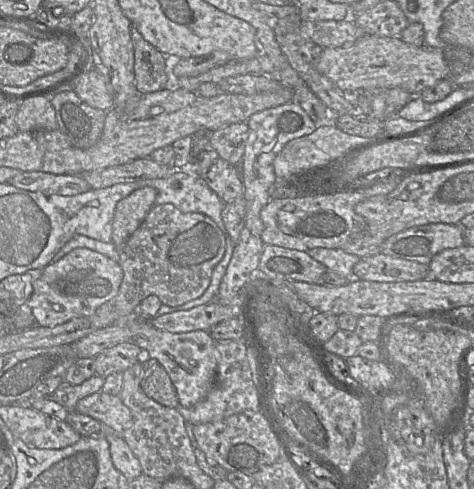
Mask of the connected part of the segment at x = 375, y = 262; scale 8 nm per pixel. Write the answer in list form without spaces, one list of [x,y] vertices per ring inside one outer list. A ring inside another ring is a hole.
[[[384,253],[360,258],[353,271],[355,278],[375,282],[400,282],[424,280],[428,265],[395,258]]]

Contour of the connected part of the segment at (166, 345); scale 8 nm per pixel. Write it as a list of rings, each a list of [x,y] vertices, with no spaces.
[[[134,312],[119,318],[114,325],[128,328],[132,336],[129,342],[140,347],[146,357],[157,360],[163,366],[176,389],[179,405],[192,407],[206,397],[214,385],[218,365],[215,340],[209,331],[172,333],[160,330]]]

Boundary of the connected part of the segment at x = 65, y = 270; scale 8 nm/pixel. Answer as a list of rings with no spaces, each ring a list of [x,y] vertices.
[[[77,248],[58,262],[52,262],[43,268],[41,277],[34,283],[28,306],[32,310],[36,325],[55,327],[73,318],[92,315],[102,304],[118,294],[122,280],[123,271],[118,262],[99,252],[87,248]]]

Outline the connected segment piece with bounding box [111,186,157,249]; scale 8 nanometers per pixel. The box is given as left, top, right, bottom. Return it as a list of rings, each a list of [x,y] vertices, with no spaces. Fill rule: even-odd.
[[[149,186],[131,192],[115,207],[112,221],[112,243],[122,249],[155,205],[157,191]]]

